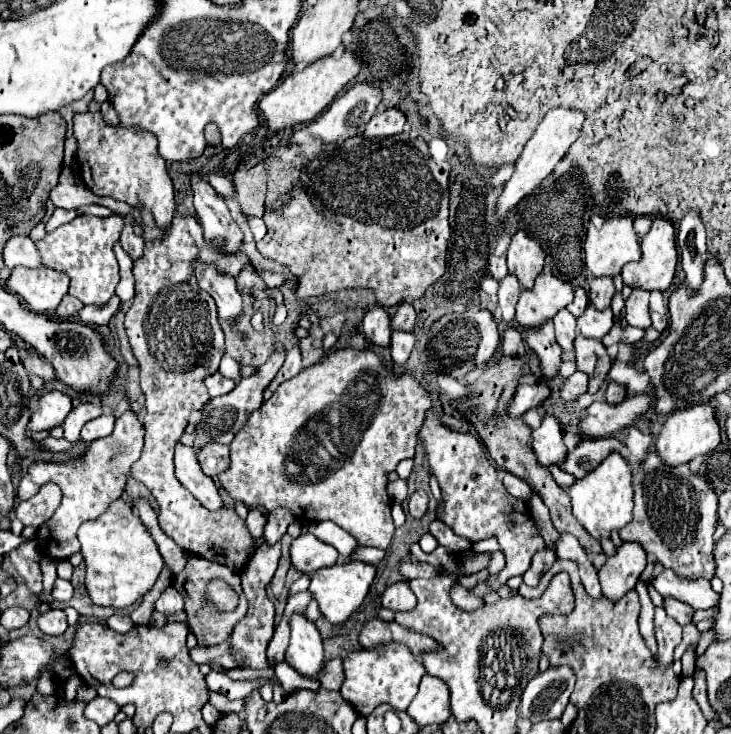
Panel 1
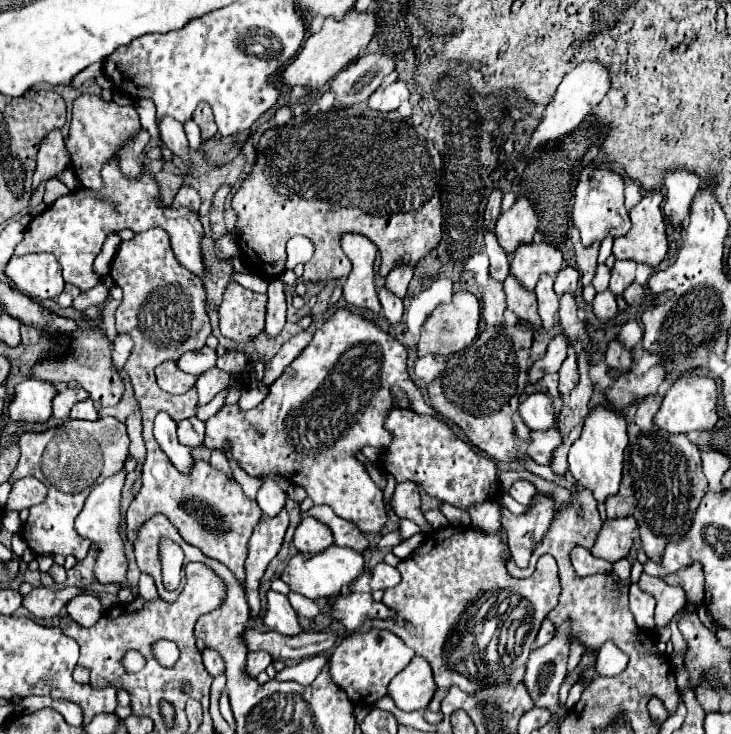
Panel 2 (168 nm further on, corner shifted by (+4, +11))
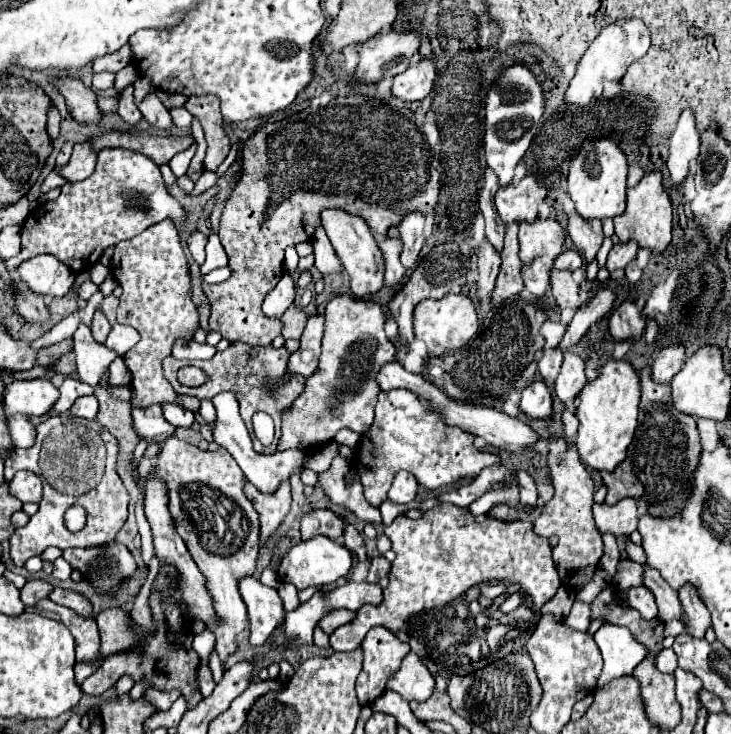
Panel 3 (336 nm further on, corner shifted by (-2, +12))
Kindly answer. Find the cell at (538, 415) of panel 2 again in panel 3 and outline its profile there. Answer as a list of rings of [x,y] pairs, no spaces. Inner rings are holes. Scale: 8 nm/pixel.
[[[536,380],[530,386],[526,386],[522,390],[520,408],[530,418],[540,418],[540,420],[550,418],[552,416],[552,394],[548,386],[542,380]]]

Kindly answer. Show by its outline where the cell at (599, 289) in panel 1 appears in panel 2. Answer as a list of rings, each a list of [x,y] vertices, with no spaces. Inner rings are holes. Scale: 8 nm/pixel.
[[[576,247],[576,263],[578,263],[578,271],[582,275],[582,285],[590,285],[594,275],[596,275],[596,267],[598,267],[598,247]]]

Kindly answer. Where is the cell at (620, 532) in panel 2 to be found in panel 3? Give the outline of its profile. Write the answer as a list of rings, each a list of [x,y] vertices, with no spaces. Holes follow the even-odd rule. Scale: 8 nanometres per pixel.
[[[622,498],[612,506],[608,506],[606,502],[594,504],[592,512],[594,512],[594,520],[600,534],[610,532],[614,536],[628,536],[630,532],[636,530],[638,514],[636,514],[634,498]]]

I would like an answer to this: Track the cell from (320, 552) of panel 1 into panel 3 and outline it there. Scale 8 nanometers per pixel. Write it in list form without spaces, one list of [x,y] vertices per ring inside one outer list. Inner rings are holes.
[[[312,510],[302,516],[300,522],[300,532],[302,540],[310,540],[318,534],[328,536],[328,538],[338,538],[344,534],[346,528],[346,518],[334,514],[332,510]]]

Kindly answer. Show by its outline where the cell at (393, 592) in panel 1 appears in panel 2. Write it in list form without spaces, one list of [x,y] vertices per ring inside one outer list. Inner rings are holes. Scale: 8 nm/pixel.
[[[378,563],[374,569],[372,569],[372,581],[370,581],[370,587],[372,589],[390,589],[394,587],[396,583],[400,583],[400,571],[396,567],[390,567],[386,563]]]

